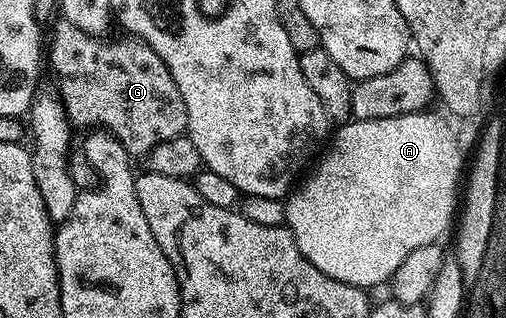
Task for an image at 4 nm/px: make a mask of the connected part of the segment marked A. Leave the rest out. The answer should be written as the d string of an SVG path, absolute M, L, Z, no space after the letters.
M430 112L367 121L350 119L339 124L335 133L333 130L325 146L326 154L324 149L317 158L318 166L305 174L306 182L299 184L284 201L285 228L290 230L296 247L312 267L340 283L368 291L376 283L389 281L396 267L400 267L416 247L435 244L449 227L450 220L452 225L460 201L464 163L462 167L462 153L453 131Z

